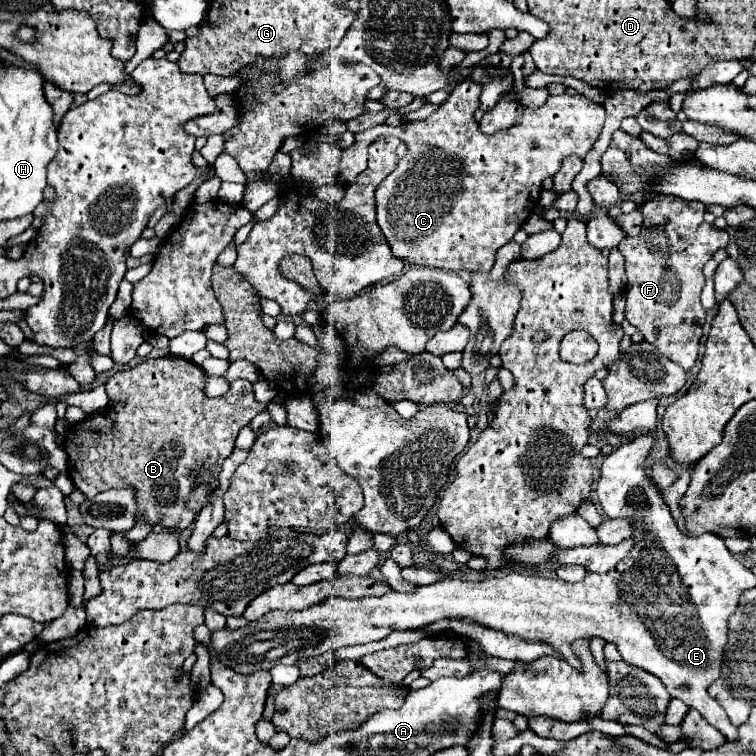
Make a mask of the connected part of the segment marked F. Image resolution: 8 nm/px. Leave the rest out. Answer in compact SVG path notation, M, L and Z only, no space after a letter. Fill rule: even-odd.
M658 195L652 201L644 203L642 207L644 225L640 235L634 239L622 239L618 245L620 253L626 259L626 319L630 325L634 325L642 335L644 341L658 347L662 355L666 355L670 361L678 363L686 371L694 367L698 357L698 345L702 339L702 327L704 327L704 307L700 305L700 293L704 287L704 273L702 267L706 261L712 259L712 255L726 247L728 233L724 229L716 229L712 223L704 221L704 203L688 203L684 199L676 199L672 195Z

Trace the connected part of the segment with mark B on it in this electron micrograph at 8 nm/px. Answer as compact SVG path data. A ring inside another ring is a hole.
M168 355L168 357L158 357L158 359L146 359L146 361L142 361L138 367L134 367L132 371L120 371L120 373L112 375L110 381L106 383L106 391L108 391L108 397L110 397L110 399L116 399L116 401L118 401L118 405L116 405L116 407L108 407L104 413L90 415L86 421L74 425L74 427L70 429L68 439L66 439L66 449L64 449L64 451L68 453L68 475L70 475L70 479L74 481L74 485L76 485L88 499L92 499L92 497L94 497L96 493L100 493L100 491L132 487L132 489L138 491L138 493L134 493L134 495L136 495L136 503L138 503L136 521L146 521L146 523L150 523L152 527L160 525L162 529L172 529L172 531L182 531L182 529L186 529L186 527L196 519L196 515L202 511L202 507L210 501L210 493L218 489L218 485L220 485L220 483L218 483L218 475L220 475L220 469L222 469L222 461L232 453L238 431L240 431L244 425L248 425L248 423L256 417L256 413L260 413L260 411L264 411L264 409L268 407L268 403L258 403L258 401L254 399L252 385L250 385L248 381L244 381L244 379L234 381L234 383L230 385L228 393L222 395L222 397L216 397L216 399L208 399L208 397L204 395L202 387L204 387L204 371L202 371L198 365L194 365L192 361L182 359L182 357L172 357L172 355Z

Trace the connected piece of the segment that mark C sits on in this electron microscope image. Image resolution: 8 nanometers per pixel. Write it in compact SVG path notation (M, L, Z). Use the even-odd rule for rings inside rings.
M456 93L452 95L454 99L448 99L440 107L440 111L434 111L426 119L408 121L398 127L376 125L372 129L356 133L354 143L342 150L340 177L344 183L354 183L356 175L368 167L370 143L374 143L382 135L398 135L408 145L408 155L376 189L378 225L392 253L408 263L444 271L490 271L496 251L512 241L514 233L538 207L542 179L552 177L560 169L562 157L572 153L584 157L592 149L598 135L602 133L604 107L592 103L584 95L550 95L542 107L526 109L520 125L498 131L496 135L484 135L478 129L474 113L472 117L468 113L468 119L460 119L462 115L466 115L466 111L462 111L460 101L456 101Z

